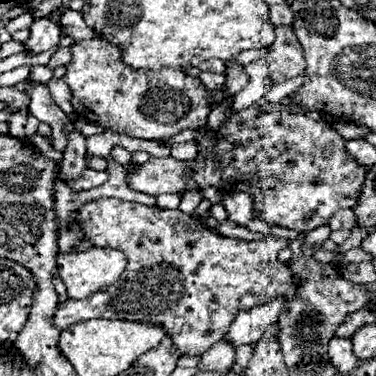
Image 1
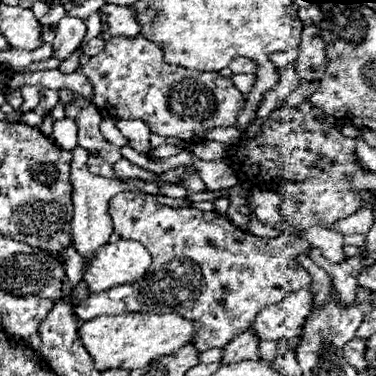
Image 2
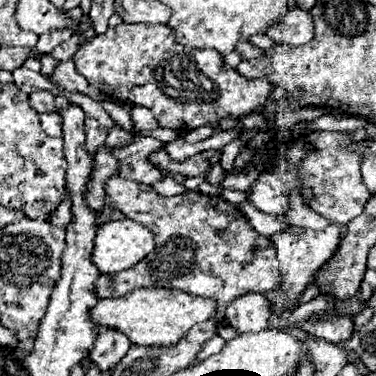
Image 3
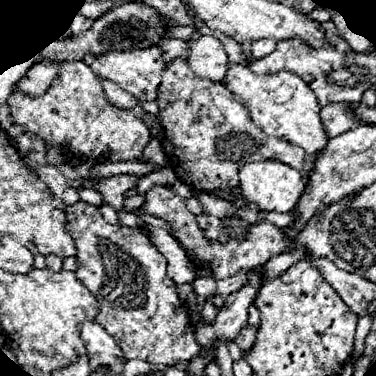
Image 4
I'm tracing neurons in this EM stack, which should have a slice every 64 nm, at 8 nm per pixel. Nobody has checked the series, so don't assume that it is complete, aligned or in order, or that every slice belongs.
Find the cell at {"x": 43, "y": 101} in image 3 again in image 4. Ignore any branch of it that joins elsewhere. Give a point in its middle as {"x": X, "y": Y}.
{"x": 244, "y": 340}

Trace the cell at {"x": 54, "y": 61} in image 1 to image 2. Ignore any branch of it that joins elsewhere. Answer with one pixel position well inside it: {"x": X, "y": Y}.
{"x": 95, "y": 47}

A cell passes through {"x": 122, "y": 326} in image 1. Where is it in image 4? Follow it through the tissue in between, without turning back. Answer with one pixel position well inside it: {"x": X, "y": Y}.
{"x": 282, "y": 103}

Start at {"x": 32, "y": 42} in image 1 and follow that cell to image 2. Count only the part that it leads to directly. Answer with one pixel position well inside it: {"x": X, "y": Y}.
{"x": 72, "y": 31}

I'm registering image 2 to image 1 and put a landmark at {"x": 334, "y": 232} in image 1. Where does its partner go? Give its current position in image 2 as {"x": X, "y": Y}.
{"x": 354, "y": 237}

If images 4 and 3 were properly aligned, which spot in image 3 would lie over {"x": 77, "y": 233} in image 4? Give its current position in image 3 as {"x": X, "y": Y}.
{"x": 246, "y": 85}

